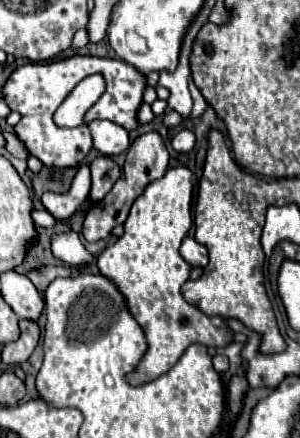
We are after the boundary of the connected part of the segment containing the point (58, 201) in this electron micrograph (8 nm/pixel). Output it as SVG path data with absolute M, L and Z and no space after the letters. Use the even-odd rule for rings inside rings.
M82 163L78 167L78 173L70 185L70 189L62 195L52 195L52 193L44 193L42 195L42 203L46 209L50 209L50 213L56 219L68 219L74 215L74 211L84 203L84 199L90 193L90 165Z

